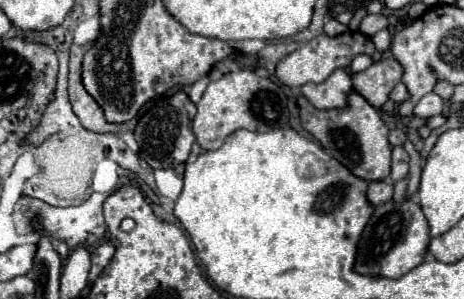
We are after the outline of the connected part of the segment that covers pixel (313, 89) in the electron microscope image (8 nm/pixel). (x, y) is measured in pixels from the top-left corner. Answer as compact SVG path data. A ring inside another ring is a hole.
M335 70L325 82L321 84L305 84L301 94L319 110L333 110L333 108L347 108L349 94L353 90L351 78L345 70Z

